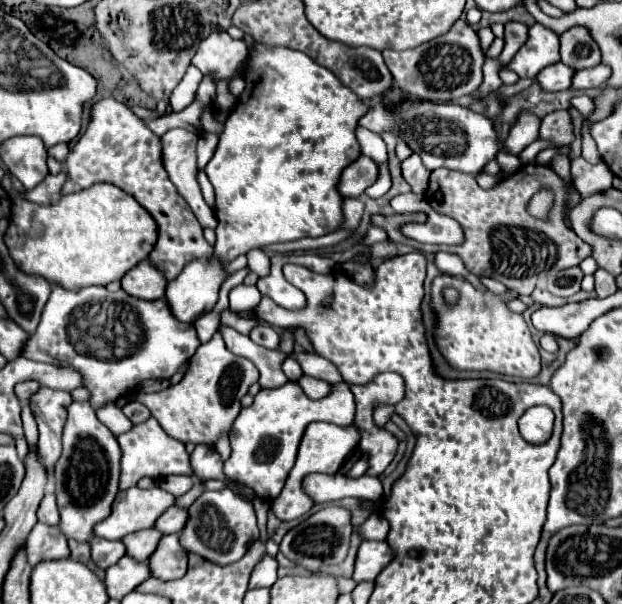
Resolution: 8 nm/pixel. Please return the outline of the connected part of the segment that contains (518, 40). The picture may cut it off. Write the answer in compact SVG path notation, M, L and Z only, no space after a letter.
M507 23L505 25L505 47L499 55L499 63L509 63L515 55L515 51L527 41L529 27L525 23Z

